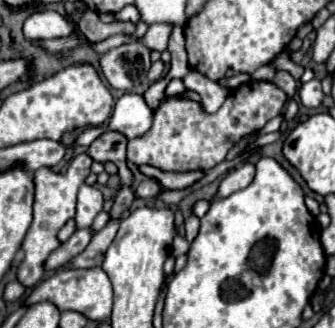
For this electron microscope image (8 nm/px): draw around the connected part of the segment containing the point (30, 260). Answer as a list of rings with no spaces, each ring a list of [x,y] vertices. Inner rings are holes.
[[[82,153],[82,155],[74,157],[74,161],[66,169],[66,173],[56,173],[56,171],[52,171],[48,167],[42,167],[42,169],[38,169],[38,171],[32,173],[32,177],[34,177],[34,221],[32,221],[28,233],[26,233],[24,243],[22,243],[24,259],[20,261],[18,273],[16,273],[16,279],[24,287],[32,289],[42,279],[42,275],[44,275],[44,263],[46,263],[48,255],[60,245],[58,237],[56,237],[58,231],[76,213],[76,193],[78,193],[78,187],[88,177],[90,165],[92,165],[92,159],[86,153]]]

